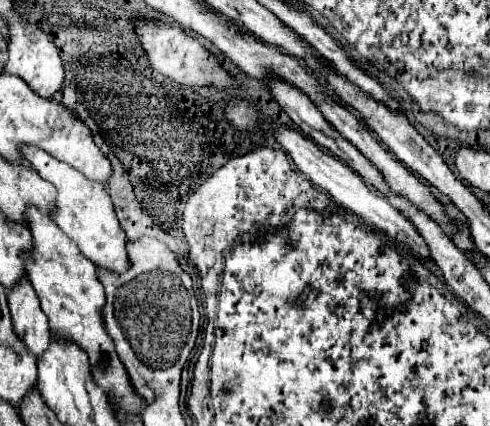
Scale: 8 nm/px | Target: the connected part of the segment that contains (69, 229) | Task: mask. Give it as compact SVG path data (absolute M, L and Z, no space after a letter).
M25 146L23 156L29 160L33 170L37 170L37 174L43 180L49 180L57 188L59 200L57 200L57 212L53 212L53 220L79 246L81 254L99 268L107 268L117 274L123 274L125 270L129 270L129 256L125 252L127 238L115 216L109 192L101 184L87 180L85 174L77 172L69 164L55 160L41 148Z

